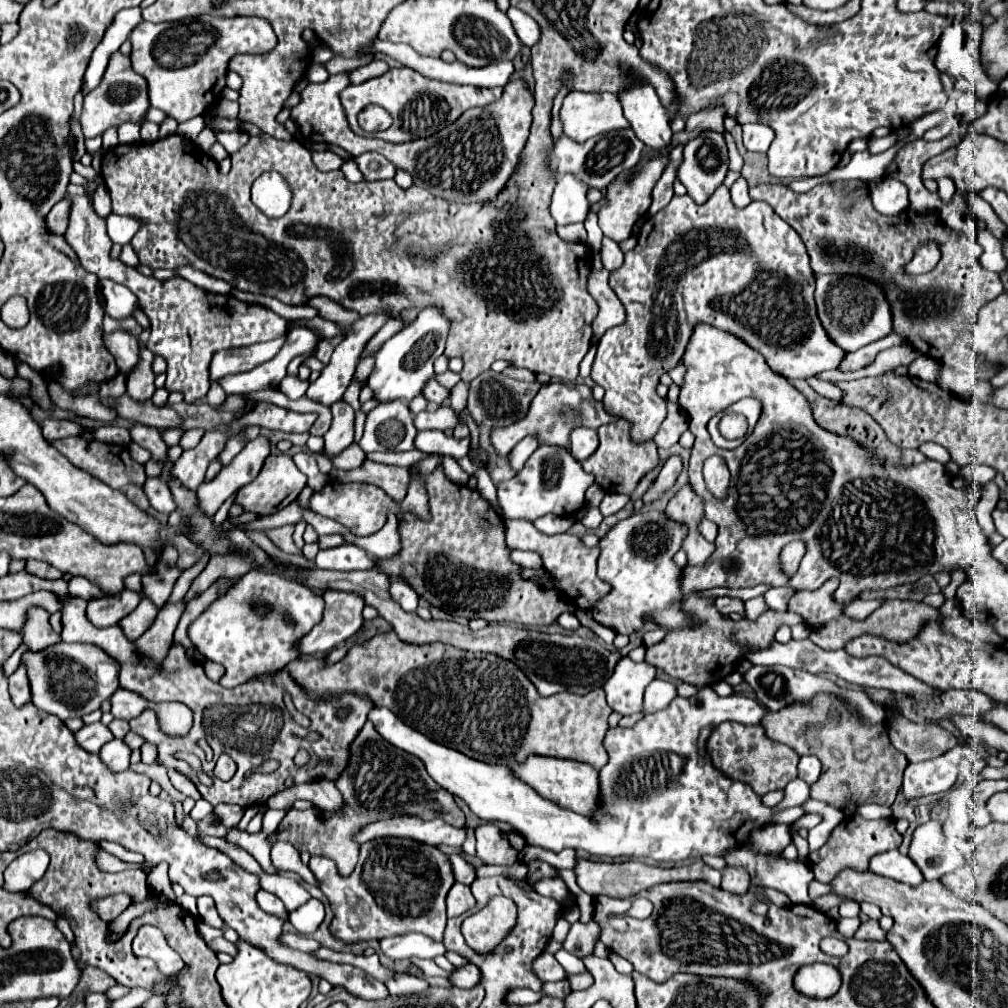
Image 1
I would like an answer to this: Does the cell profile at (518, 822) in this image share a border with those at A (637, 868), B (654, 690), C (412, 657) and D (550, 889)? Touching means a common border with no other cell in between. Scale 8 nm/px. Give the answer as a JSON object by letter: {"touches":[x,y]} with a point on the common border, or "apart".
{"A":{"touches":[689,860]},"B":{"touches":[661,708]},"C":{"touches":[435,740]},"D":"apart"}

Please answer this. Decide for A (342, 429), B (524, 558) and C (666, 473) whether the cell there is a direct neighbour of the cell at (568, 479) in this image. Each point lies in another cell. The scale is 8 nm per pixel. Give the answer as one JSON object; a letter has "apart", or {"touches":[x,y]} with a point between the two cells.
{"A":"apart","B":"apart","C":"apart"}

